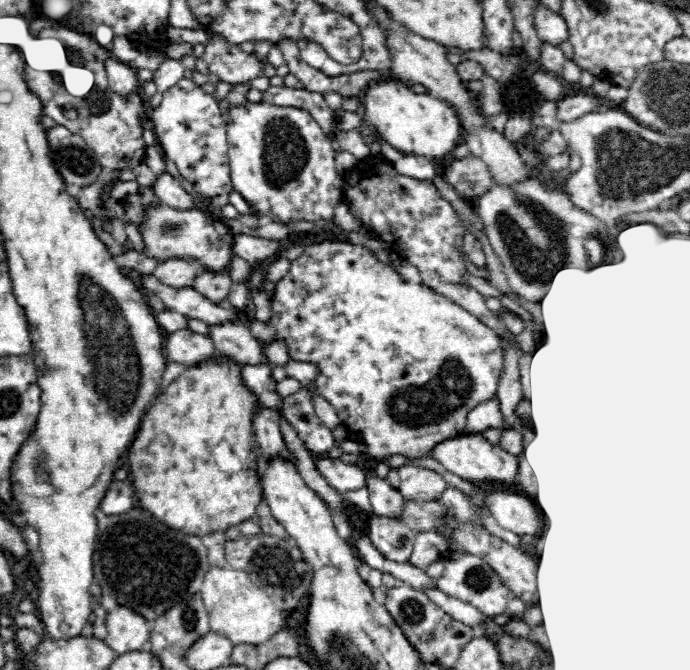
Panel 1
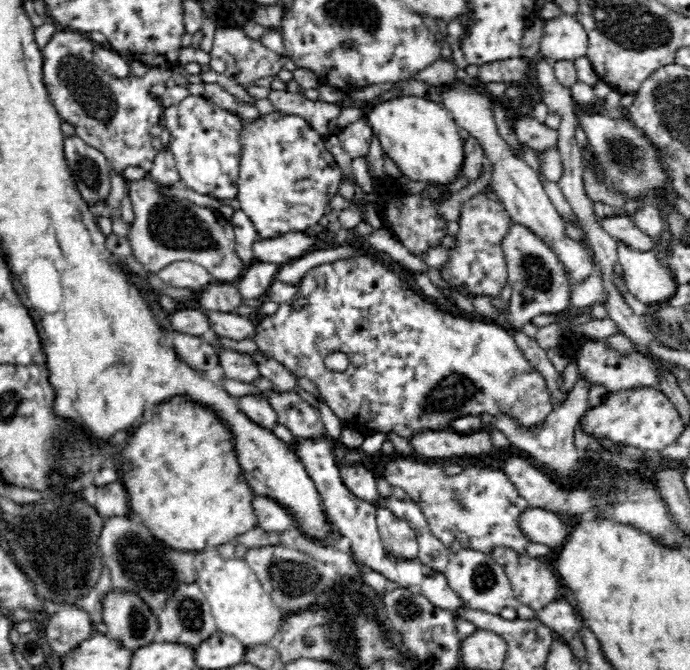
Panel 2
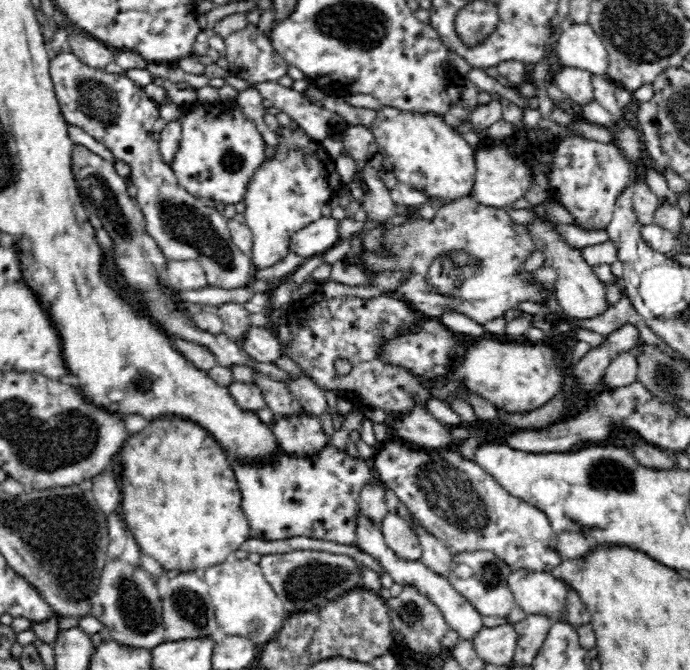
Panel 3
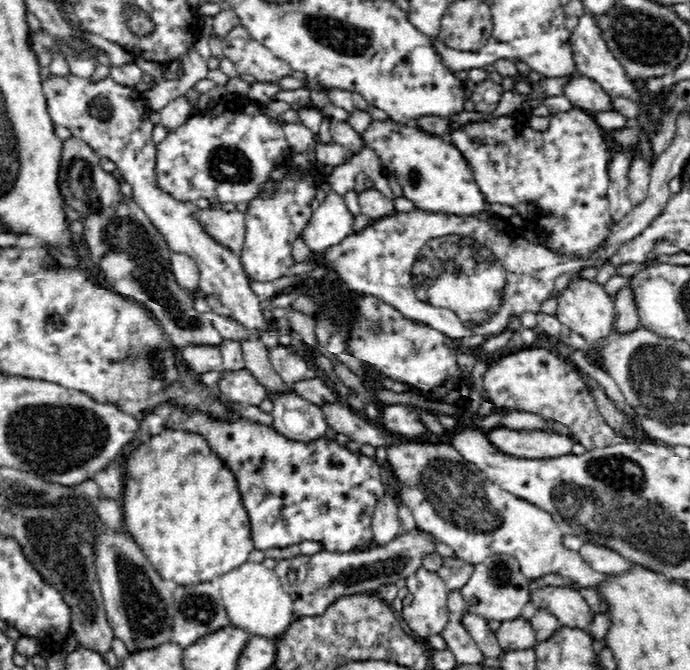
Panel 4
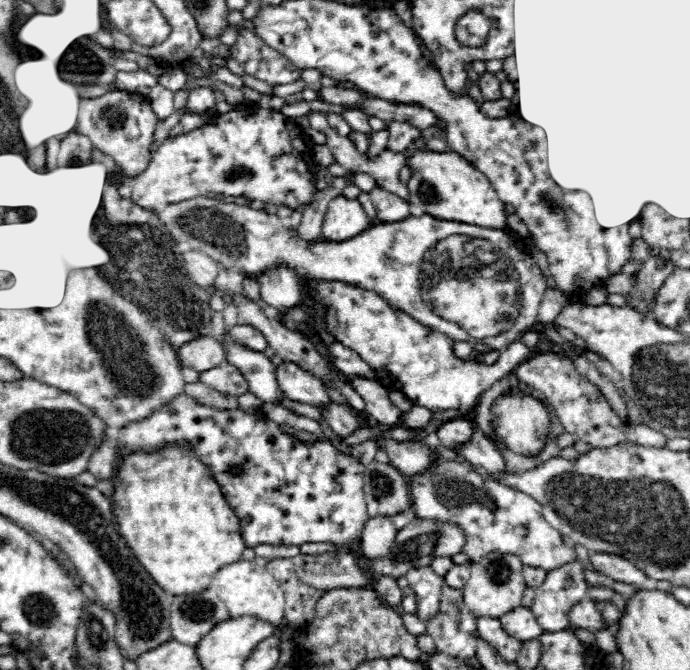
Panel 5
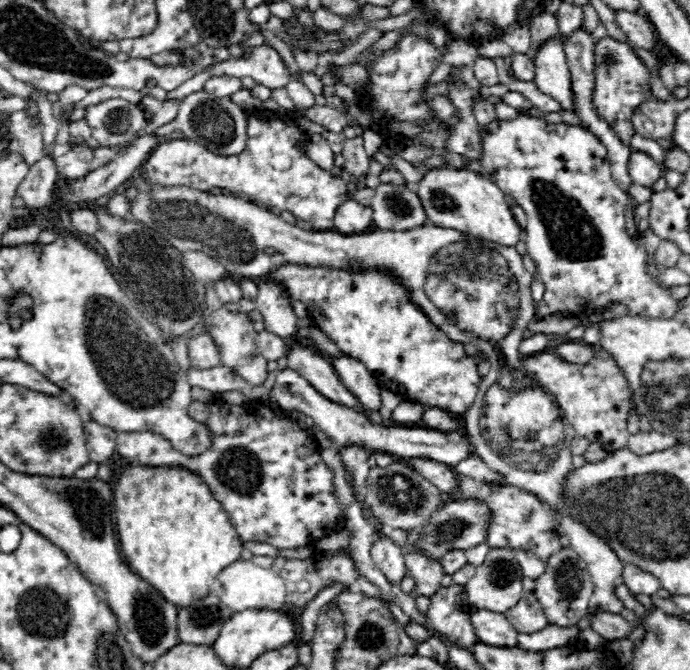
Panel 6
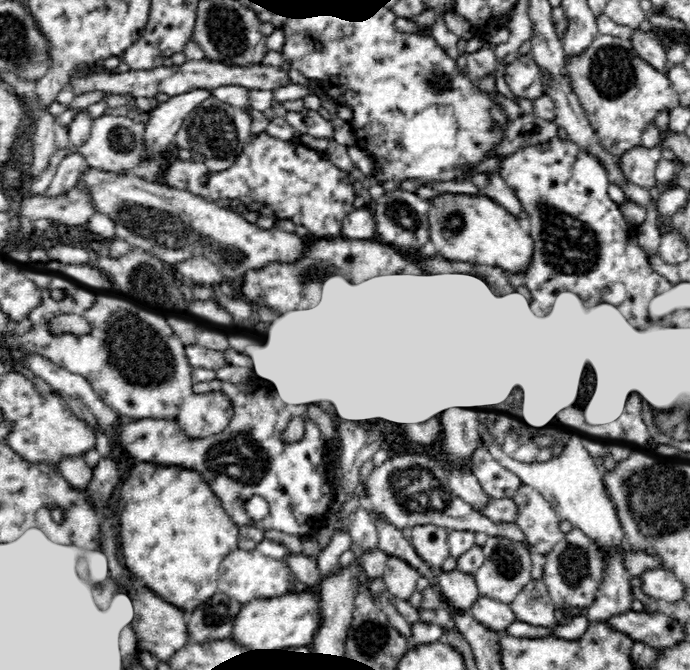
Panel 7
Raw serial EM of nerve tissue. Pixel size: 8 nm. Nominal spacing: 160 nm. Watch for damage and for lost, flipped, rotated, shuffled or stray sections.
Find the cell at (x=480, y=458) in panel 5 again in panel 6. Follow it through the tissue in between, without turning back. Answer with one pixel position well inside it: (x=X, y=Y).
(x=342, y=425)

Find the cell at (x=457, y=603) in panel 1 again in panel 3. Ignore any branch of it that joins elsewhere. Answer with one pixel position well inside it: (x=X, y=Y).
(x=532, y=632)

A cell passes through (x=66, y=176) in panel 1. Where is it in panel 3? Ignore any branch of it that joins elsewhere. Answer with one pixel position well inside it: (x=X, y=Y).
(x=137, y=256)

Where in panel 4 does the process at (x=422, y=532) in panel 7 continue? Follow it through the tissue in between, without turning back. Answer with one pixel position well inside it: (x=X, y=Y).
(x=428, y=615)

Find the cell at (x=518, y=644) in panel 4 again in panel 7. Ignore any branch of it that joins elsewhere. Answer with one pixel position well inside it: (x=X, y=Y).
(x=534, y=606)

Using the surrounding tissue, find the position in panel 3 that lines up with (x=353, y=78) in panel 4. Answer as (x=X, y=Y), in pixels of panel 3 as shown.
(x=359, y=79)

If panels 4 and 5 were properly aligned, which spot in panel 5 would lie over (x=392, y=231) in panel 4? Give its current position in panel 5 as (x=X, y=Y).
(x=398, y=232)

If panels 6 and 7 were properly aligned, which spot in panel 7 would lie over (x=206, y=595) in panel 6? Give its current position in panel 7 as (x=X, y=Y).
(x=208, y=588)

